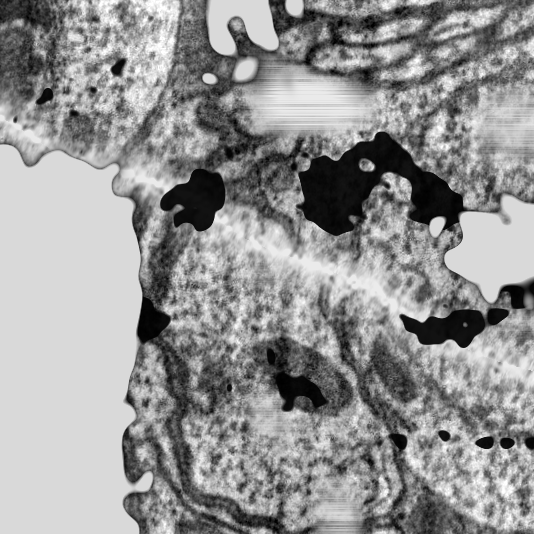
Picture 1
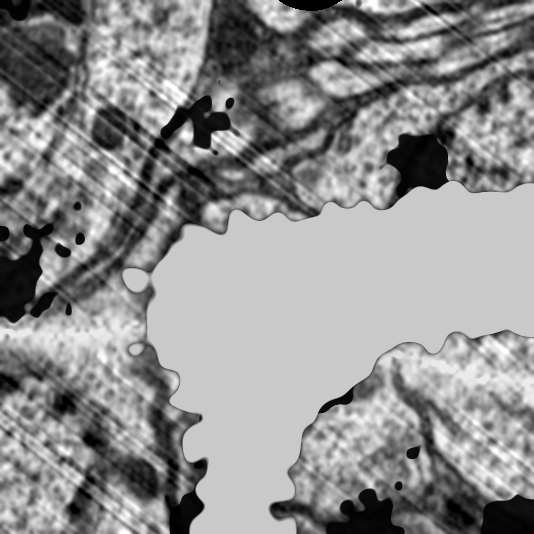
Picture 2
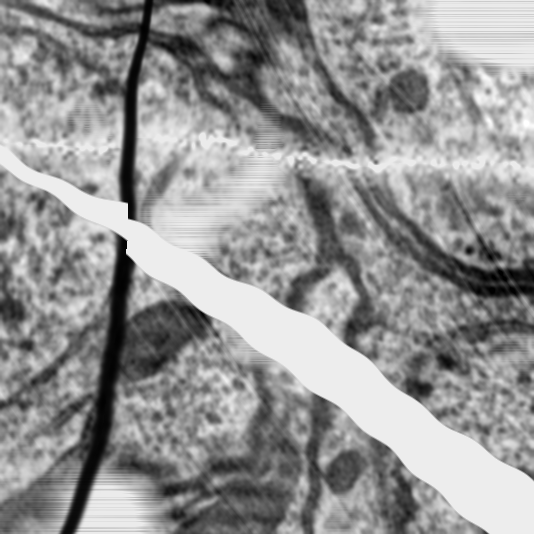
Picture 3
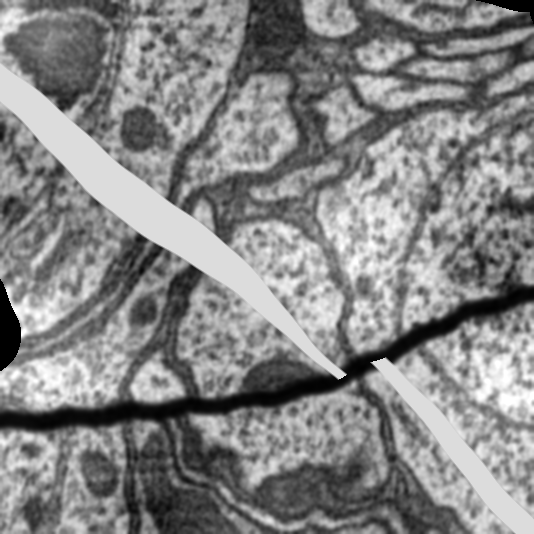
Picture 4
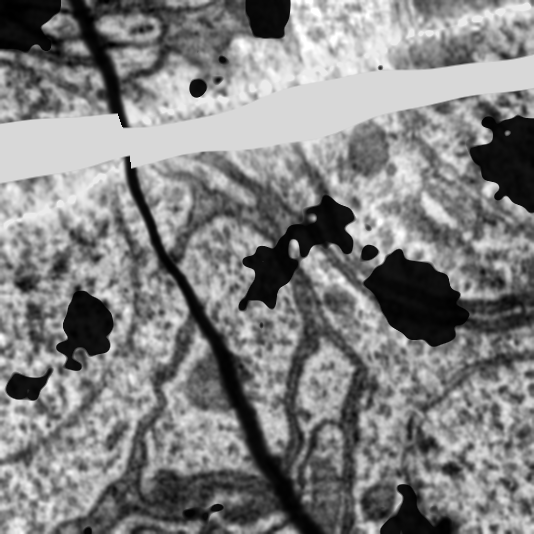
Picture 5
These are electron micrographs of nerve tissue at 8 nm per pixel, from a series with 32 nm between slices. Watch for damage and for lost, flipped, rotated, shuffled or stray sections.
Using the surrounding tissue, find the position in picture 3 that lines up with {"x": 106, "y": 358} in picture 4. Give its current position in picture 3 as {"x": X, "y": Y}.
{"x": 381, "y": 270}

